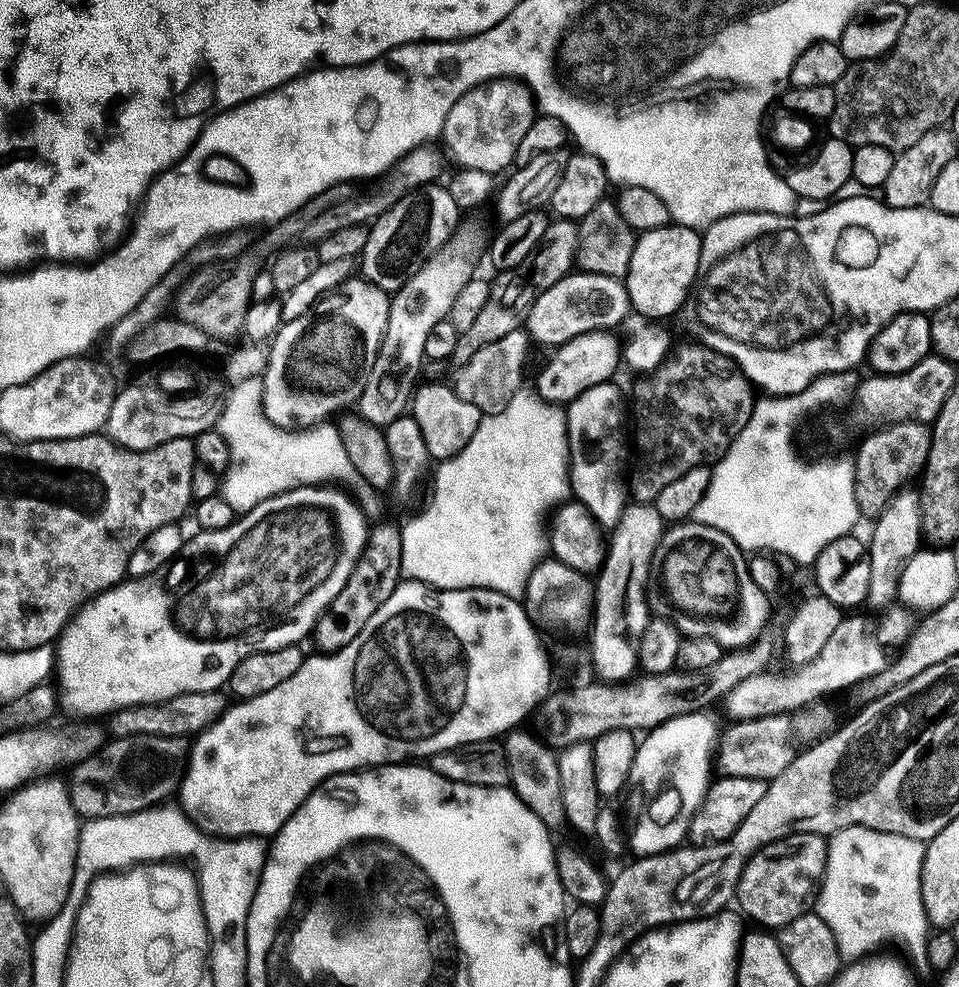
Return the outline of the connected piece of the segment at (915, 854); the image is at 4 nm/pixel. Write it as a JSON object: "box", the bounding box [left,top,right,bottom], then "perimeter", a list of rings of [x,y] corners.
{"box":[814,828,930,966],"perimeter":[[[847,828],[832,833],[828,840],[824,878],[814,896],[814,911],[822,918],[822,922],[826,922],[826,926],[830,926],[830,934],[834,934],[834,942],[838,942],[838,950],[845,961],[854,962],[863,957],[878,940],[886,936],[901,936],[912,951],[913,962],[921,966],[927,965],[926,942],[930,935],[930,925],[920,893],[925,847],[923,840],[869,828]]]}

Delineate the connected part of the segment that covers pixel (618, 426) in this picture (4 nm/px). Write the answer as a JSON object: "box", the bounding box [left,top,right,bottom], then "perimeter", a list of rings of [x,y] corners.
{"box":[566,382,626,530],"perimeter":[[[605,382],[590,386],[566,408],[571,491],[575,499],[608,530],[616,527],[626,503],[626,476],[620,473],[620,463],[624,460],[626,400],[620,397],[614,385]]]}

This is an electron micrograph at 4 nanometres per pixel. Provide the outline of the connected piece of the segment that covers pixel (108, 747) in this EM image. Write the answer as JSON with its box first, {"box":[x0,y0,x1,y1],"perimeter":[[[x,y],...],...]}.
{"box":[66,734,190,821],"perimeter":[[[138,734],[137,736],[116,736],[109,739],[104,747],[90,758],[71,769],[67,777],[66,787],[68,797],[74,806],[76,815],[85,821],[106,818],[107,816],[129,816],[132,812],[143,812],[146,808],[154,808],[165,803],[164,800],[176,787],[181,787],[182,777],[185,775],[190,759],[188,753],[189,741],[182,736],[151,736]]]}

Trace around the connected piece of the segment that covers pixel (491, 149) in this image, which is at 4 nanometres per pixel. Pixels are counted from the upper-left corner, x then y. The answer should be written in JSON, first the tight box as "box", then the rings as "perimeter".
{"box":[442,78,538,174],"perimeter":[[[492,78],[487,83],[477,84],[469,92],[464,92],[462,98],[454,102],[450,114],[444,119],[442,139],[448,143],[460,168],[473,168],[499,174],[503,168],[513,167],[518,142],[522,142],[522,137],[526,135],[526,130],[530,130],[532,121],[537,115],[538,104],[534,99],[533,89],[527,83],[516,78]]]}

